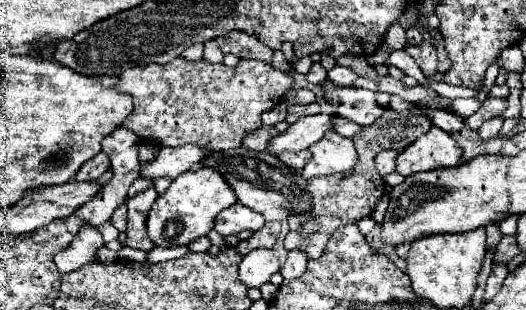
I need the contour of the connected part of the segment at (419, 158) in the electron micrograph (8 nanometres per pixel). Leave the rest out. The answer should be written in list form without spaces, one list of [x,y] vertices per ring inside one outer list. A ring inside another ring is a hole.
[[[431,127],[431,131],[419,137],[415,143],[399,151],[395,171],[403,177],[409,177],[419,171],[433,171],[439,167],[455,167],[461,161],[461,147],[453,141],[453,137],[439,127]]]

